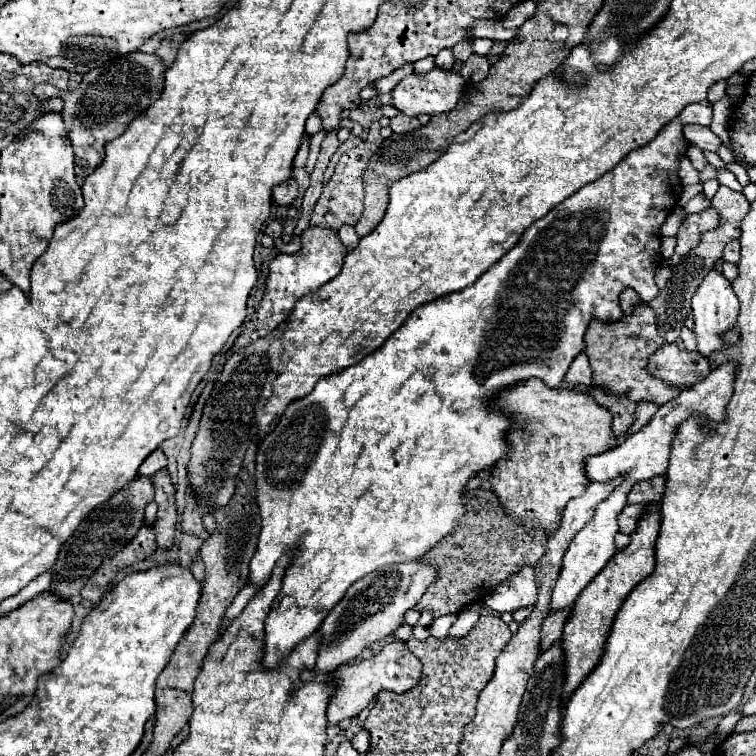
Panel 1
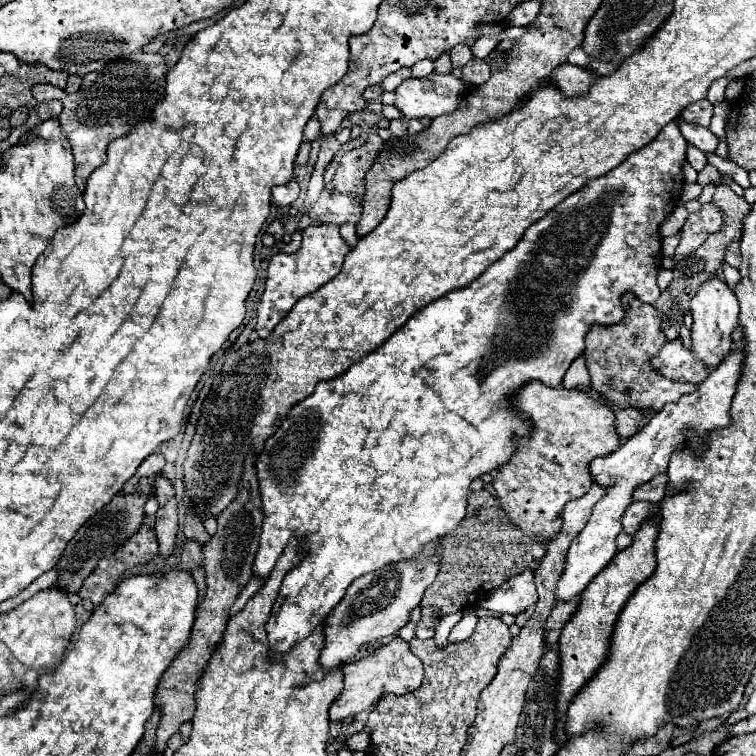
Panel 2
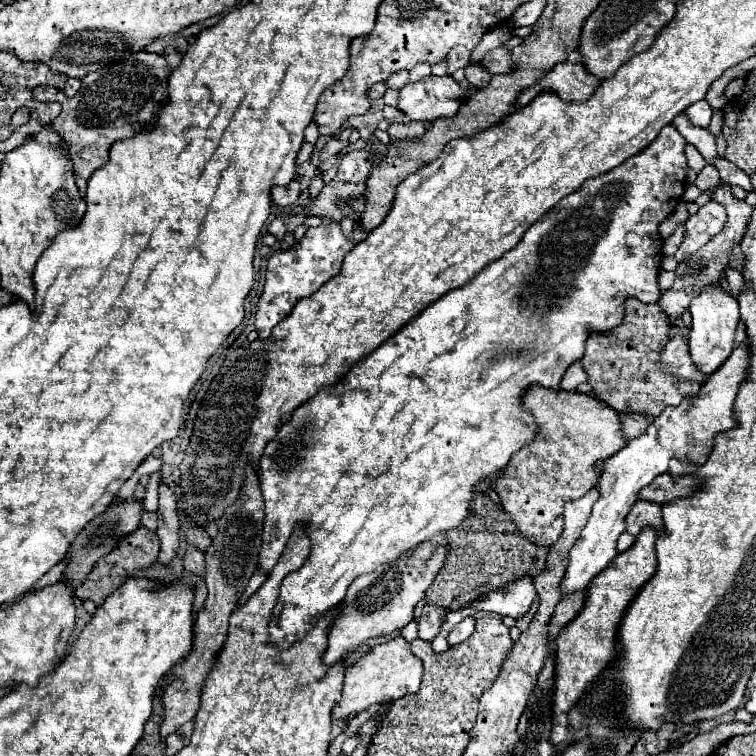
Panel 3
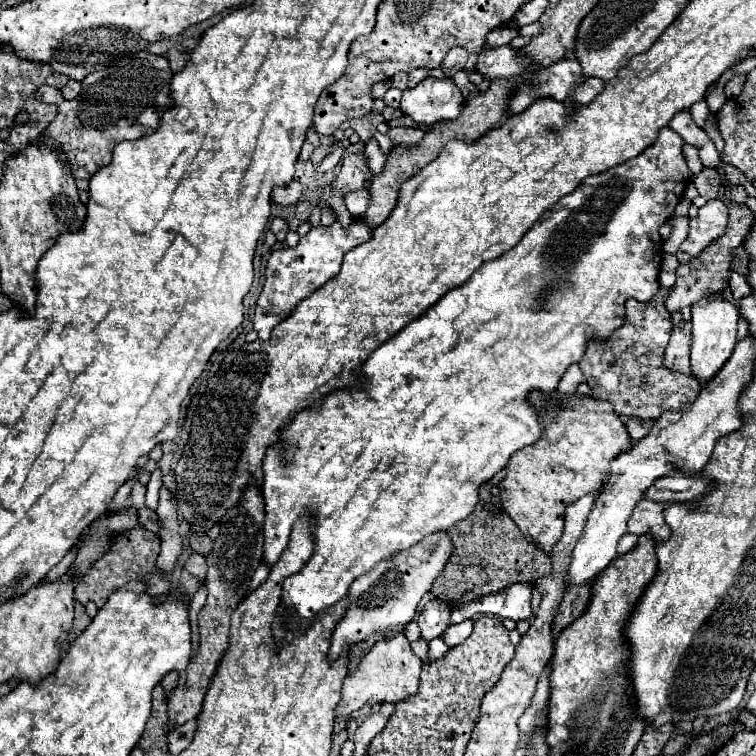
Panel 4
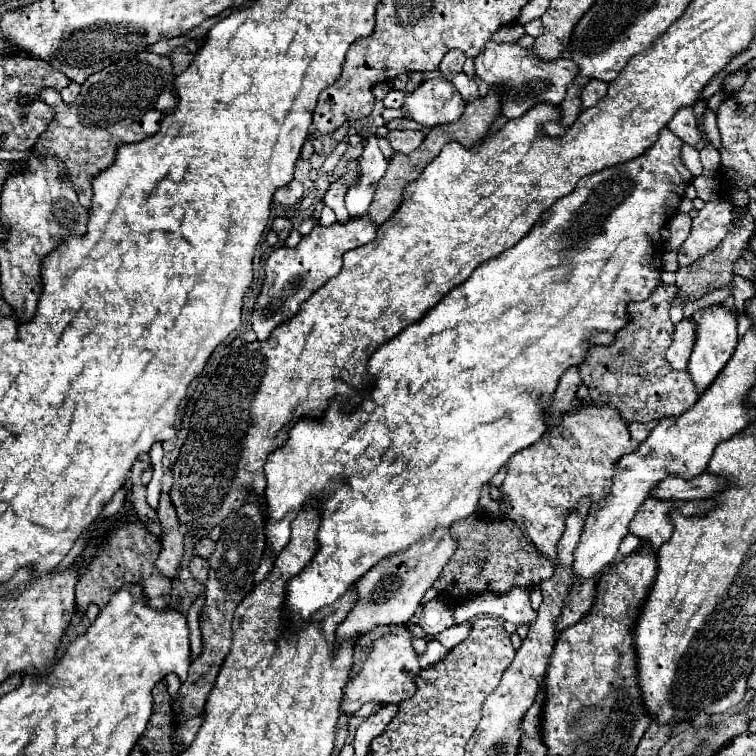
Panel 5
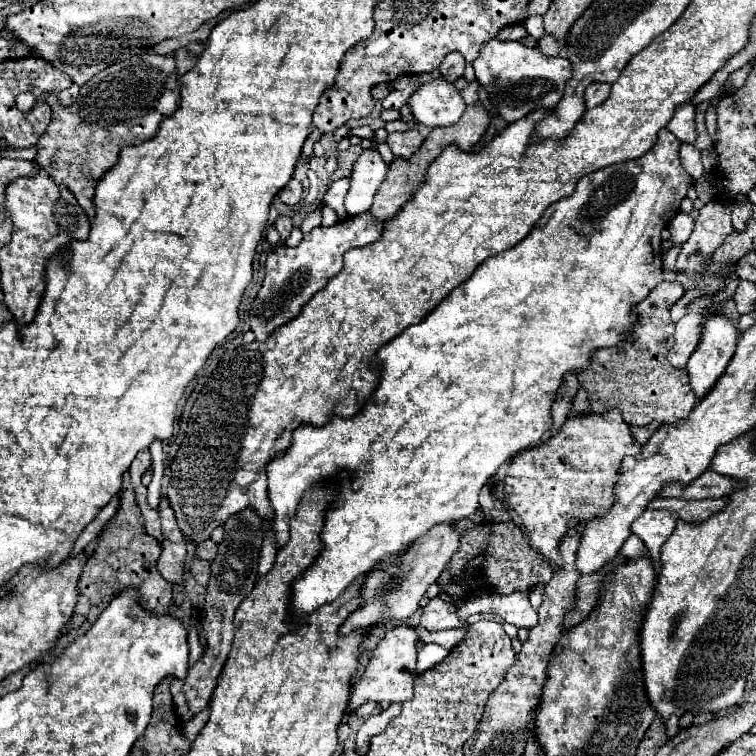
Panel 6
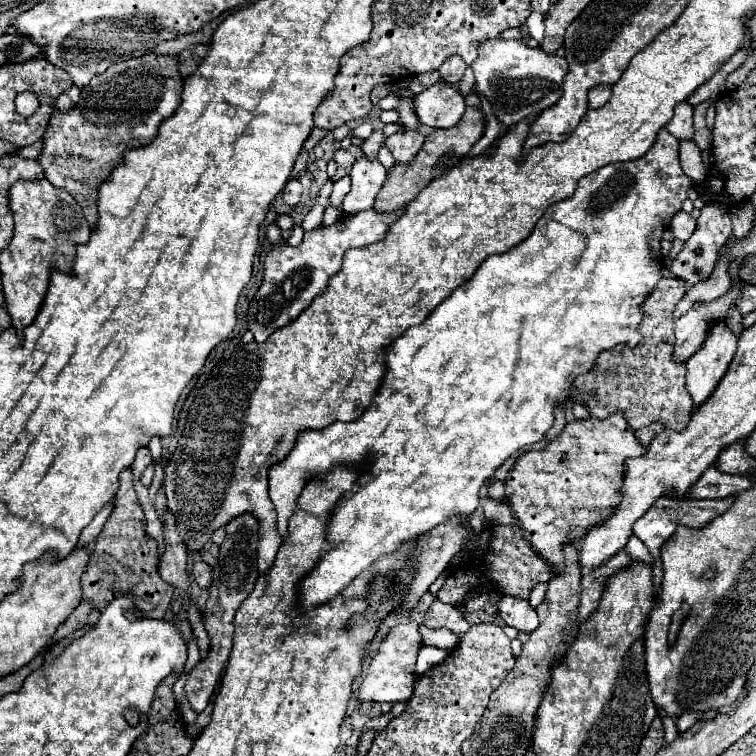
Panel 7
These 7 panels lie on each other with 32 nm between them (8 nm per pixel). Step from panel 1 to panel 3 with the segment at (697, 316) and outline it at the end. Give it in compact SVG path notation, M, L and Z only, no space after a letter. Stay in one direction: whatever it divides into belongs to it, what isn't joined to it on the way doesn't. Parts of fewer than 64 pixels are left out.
M710 284L706 286L690 304L692 312L692 328L690 328L690 354L694 364L702 368L702 372L712 374L734 350L734 330L738 326L738 300L722 286Z

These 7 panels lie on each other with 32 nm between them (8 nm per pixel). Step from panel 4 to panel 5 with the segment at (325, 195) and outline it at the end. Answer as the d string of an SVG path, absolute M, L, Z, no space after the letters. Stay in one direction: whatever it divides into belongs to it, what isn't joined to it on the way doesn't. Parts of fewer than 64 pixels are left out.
M350 158L348 162L346 162L346 170L344 170L344 174L338 178L340 182L344 182L348 188L352 188L352 186L356 186L358 184L358 168L360 168L360 164L358 164L358 158Z

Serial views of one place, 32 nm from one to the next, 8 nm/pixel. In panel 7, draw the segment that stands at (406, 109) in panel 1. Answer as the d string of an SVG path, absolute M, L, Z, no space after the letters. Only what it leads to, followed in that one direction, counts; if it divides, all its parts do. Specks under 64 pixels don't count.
M440 80L420 94L414 94L414 112L418 120L430 128L450 128L464 114L464 98L456 86Z

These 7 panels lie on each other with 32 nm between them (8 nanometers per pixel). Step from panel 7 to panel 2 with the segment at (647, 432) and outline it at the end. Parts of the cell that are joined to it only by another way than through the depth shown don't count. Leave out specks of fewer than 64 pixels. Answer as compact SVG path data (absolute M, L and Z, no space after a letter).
M596 392L596 400L598 400L600 404L606 404L608 408L612 408L612 412L614 412L614 416L616 416L618 436L622 436L622 438L634 436L634 434L644 426L644 422L642 422L642 418L640 418L640 414L638 414L636 408L632 408L632 406L620 408L620 406L616 406L616 404L610 404L610 400L606 400L606 398L604 398L602 394L598 394L598 392Z

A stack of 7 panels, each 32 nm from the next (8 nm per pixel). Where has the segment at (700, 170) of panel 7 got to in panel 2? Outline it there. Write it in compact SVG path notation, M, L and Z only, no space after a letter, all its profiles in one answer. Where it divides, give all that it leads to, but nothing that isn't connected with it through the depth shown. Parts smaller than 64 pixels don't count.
M688 146L688 150L686 150L686 160L692 164L692 168L694 170L702 170L708 162L706 162L706 156L704 156L704 152L702 150L698 150L696 146Z

